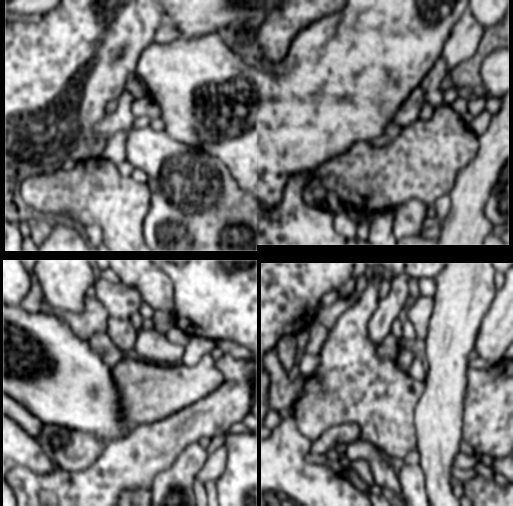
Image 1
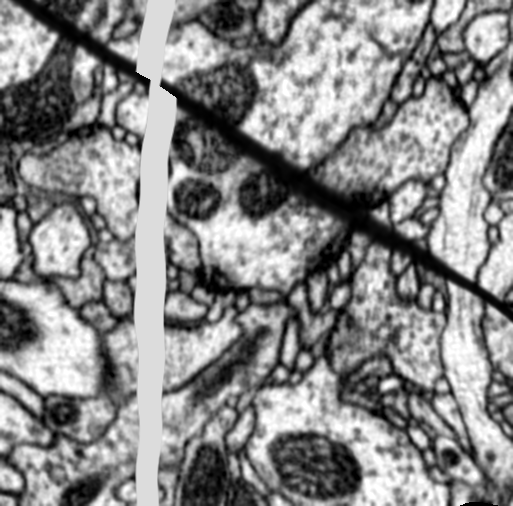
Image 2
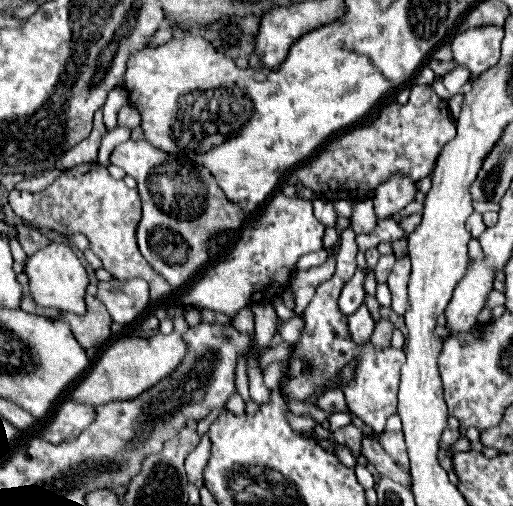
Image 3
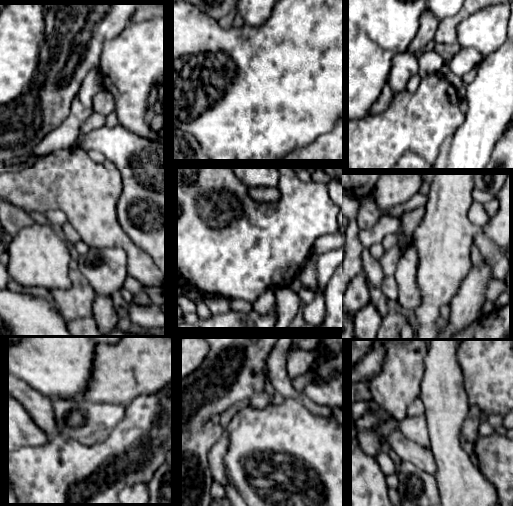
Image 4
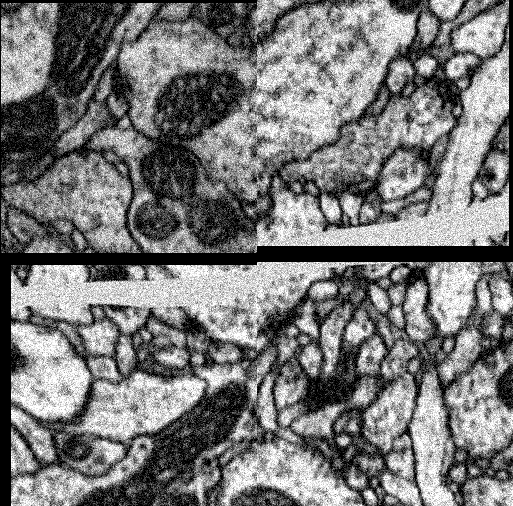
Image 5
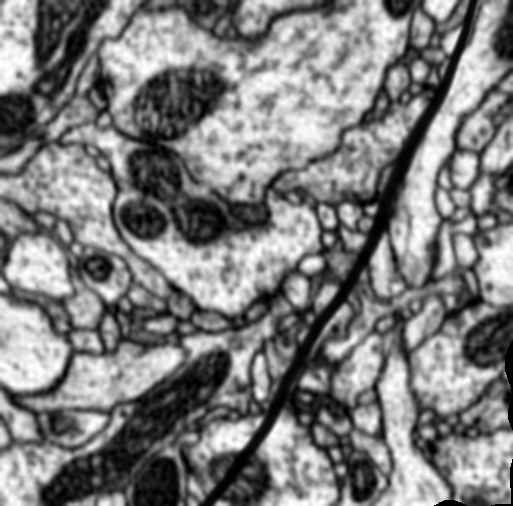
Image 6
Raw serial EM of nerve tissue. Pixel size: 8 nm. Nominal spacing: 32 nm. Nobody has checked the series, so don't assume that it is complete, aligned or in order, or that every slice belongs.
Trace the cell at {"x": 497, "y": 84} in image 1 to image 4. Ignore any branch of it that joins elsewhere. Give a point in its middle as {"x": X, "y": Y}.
{"x": 486, "y": 31}

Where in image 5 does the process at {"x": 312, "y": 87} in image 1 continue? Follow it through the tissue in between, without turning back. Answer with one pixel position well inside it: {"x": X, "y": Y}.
{"x": 252, "y": 114}

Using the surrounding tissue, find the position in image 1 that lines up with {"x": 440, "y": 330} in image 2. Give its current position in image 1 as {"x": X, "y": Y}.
{"x": 418, "y": 397}

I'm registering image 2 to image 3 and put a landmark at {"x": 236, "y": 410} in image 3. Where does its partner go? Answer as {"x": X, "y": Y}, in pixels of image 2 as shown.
{"x": 282, "y": 382}

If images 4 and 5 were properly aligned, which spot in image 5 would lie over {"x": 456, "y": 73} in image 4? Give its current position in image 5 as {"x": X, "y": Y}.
{"x": 451, "y": 79}

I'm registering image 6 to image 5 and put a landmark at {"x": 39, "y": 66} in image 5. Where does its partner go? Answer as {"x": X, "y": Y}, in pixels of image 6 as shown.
{"x": 19, "y": 61}

